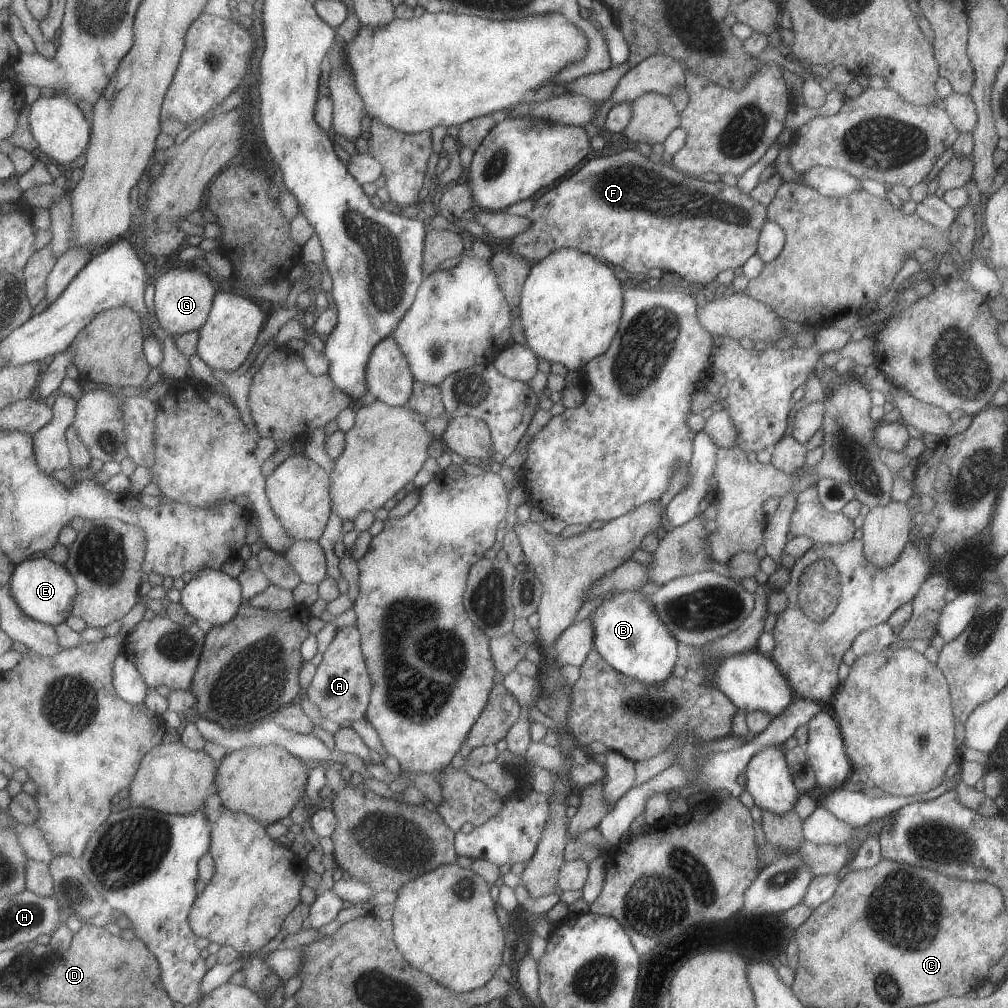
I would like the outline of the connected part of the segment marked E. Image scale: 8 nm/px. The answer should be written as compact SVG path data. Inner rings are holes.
M45 554L33 556L17 564L10 585L17 604L40 623L57 625L69 620L69 616L73 615L72 610L79 592L76 578L67 566L57 564Z

